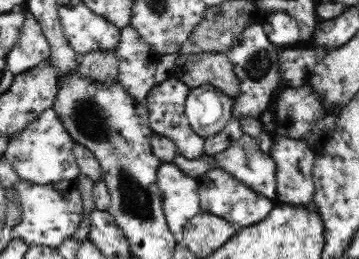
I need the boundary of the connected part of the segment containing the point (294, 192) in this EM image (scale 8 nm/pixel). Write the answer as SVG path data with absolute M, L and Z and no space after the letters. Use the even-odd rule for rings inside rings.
M275 135L269 155L277 165L277 197L275 201L308 205L315 193L313 175L302 171L302 157L314 152L302 139L292 140Z

